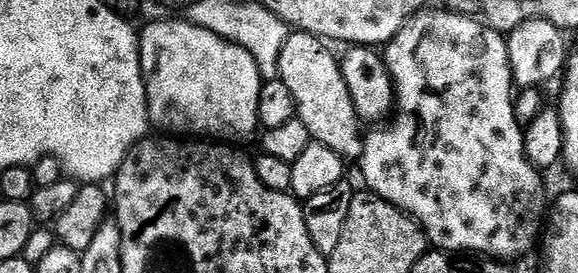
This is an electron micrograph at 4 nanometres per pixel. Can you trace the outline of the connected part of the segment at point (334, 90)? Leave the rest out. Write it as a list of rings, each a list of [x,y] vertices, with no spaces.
[[[288,32],[279,56],[278,80],[289,87],[296,118],[305,123],[305,127],[309,127],[312,141],[337,151],[344,159],[355,159],[362,152],[361,132],[359,133],[361,122],[339,70],[340,58],[334,57],[326,47],[328,48],[312,33]]]

